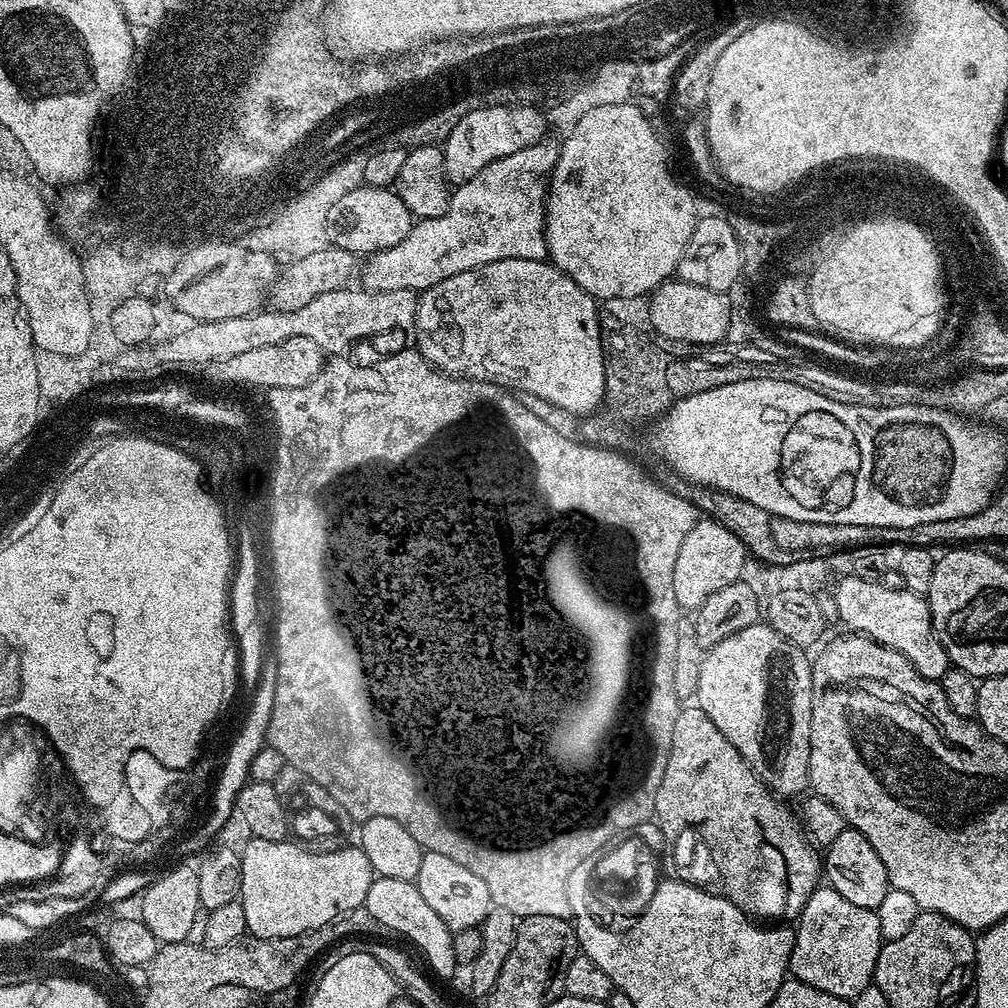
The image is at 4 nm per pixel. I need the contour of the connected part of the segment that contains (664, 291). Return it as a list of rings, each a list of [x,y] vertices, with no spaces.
[[[679,278],[665,280],[655,292],[651,293],[648,302],[648,320],[653,328],[651,331],[657,337],[665,336],[666,339],[677,340],[680,344],[709,346],[720,336],[727,320],[727,309],[720,293],[706,286],[694,286]]]

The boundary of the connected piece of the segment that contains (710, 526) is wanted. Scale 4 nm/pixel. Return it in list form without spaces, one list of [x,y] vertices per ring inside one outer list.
[[[697,519],[696,525],[682,538],[682,550],[678,550],[678,562],[674,562],[674,598],[678,598],[681,609],[695,610],[722,586],[730,586],[740,579],[740,572],[746,567],[746,549],[726,526],[716,520]]]

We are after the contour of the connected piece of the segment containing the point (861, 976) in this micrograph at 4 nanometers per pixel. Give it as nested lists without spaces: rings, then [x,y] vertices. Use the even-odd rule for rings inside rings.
[[[818,886],[814,894],[810,894],[806,906],[800,911],[794,924],[794,931],[796,937],[794,950],[788,959],[788,970],[795,979],[806,982],[818,990],[826,990],[826,994],[841,996],[846,1001],[851,1001],[868,984],[873,983],[872,975],[876,969],[882,943],[878,918],[873,909],[854,906],[854,902],[842,898],[838,890]]]

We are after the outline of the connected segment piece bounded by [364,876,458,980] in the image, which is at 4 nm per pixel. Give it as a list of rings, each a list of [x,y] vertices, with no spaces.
[[[376,876],[364,899],[364,907],[378,921],[381,929],[389,928],[390,931],[405,936],[410,943],[420,947],[421,954],[428,959],[428,964],[432,967],[433,977],[441,976],[442,979],[448,980],[458,971],[452,945],[453,932],[444,925],[442,918],[438,918],[438,914],[434,914],[434,910],[430,910],[422,894],[418,894],[415,883],[398,882],[398,878]]]

